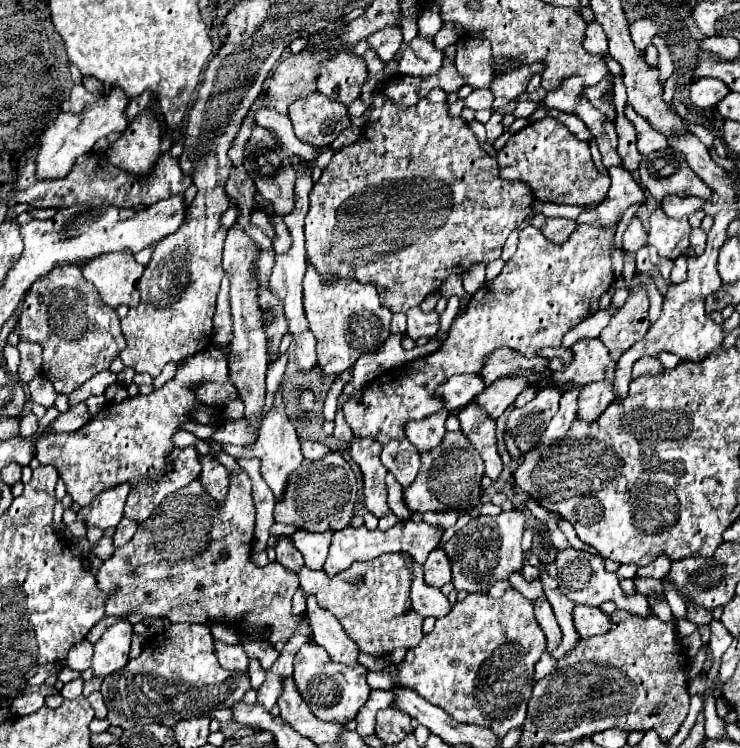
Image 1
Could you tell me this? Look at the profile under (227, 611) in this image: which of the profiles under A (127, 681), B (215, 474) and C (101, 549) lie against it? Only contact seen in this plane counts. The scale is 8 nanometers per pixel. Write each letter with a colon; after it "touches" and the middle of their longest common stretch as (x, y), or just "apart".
A: touches (187, 622)
B: touches (211, 495)
C: touches (111, 554)

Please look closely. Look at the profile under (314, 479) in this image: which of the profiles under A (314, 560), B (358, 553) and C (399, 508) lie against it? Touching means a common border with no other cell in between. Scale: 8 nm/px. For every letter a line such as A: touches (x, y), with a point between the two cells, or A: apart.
A: touches (316, 531)
B: touches (341, 529)
C: apart

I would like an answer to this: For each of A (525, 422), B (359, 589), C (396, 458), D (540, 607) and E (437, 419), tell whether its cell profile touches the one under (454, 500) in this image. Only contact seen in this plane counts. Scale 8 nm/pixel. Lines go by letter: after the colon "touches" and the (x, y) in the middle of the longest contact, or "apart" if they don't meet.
A: apart
B: apart
C: touches (417, 472)
D: apart
E: touches (435, 447)

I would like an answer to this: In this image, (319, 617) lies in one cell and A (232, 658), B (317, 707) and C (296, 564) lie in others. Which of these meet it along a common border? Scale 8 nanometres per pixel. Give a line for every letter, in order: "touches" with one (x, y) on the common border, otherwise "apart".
A: apart
B: touches (333, 658)
C: apart

